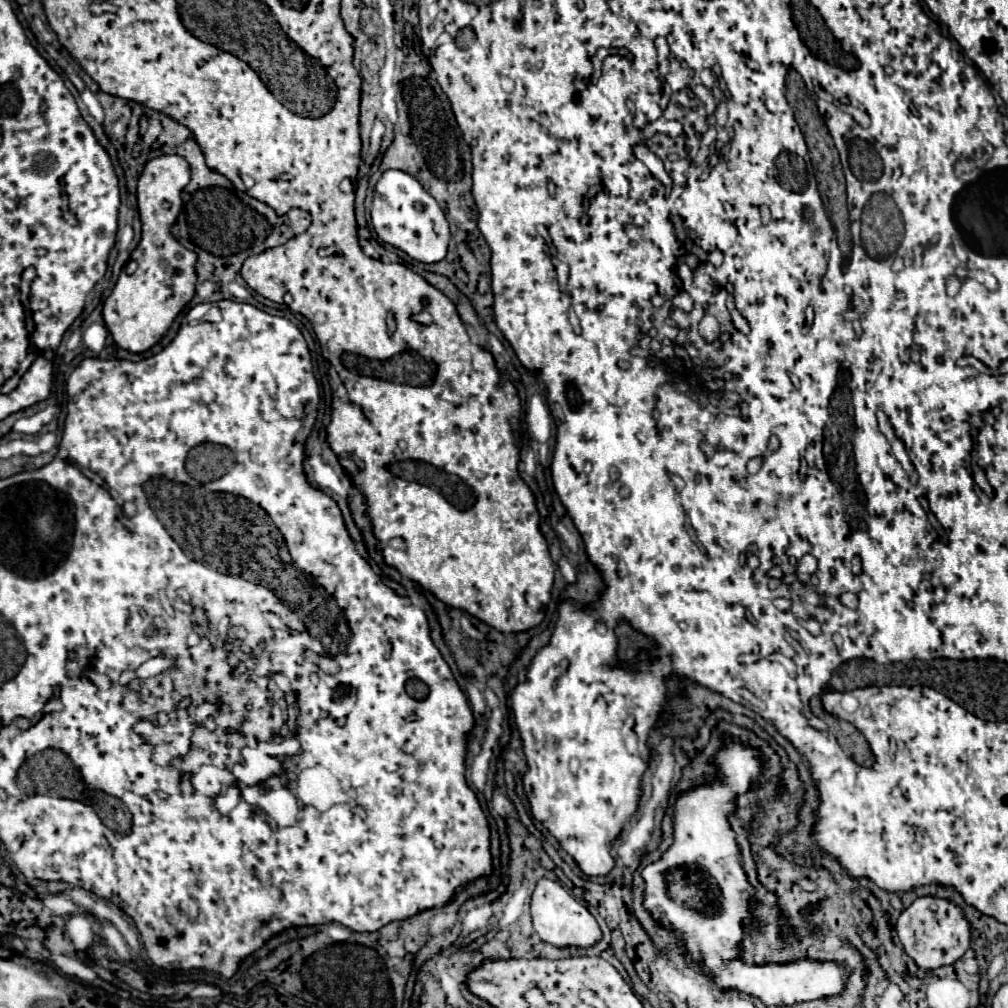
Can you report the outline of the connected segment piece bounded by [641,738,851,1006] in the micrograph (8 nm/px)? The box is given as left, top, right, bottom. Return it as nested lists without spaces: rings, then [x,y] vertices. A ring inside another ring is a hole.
[[[727,738],[725,744],[715,752],[713,760],[719,770],[719,778],[693,786],[685,792],[679,792],[675,800],[673,814],[673,844],[669,850],[653,864],[641,870],[645,882],[645,900],[643,908],[655,918],[655,922],[667,930],[679,932],[679,952],[691,962],[701,962],[709,978],[721,990],[737,990],[759,998],[765,1006],[795,1006],[809,1000],[837,996],[845,990],[851,970],[837,960],[813,960],[801,958],[785,964],[747,964],[737,958],[739,944],[749,936],[749,900],[753,898],[753,886],[747,880],[739,858],[739,846],[735,830],[729,823],[729,815],[737,810],[735,798],[745,794],[761,782],[761,750],[743,744],[741,740]],[[677,866],[701,866],[707,868],[713,882],[719,886],[723,902],[717,914],[701,914],[693,908],[673,902],[667,894],[665,870]]]

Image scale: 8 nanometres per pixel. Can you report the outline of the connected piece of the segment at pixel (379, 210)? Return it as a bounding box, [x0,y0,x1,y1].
[371,170,451,264]

